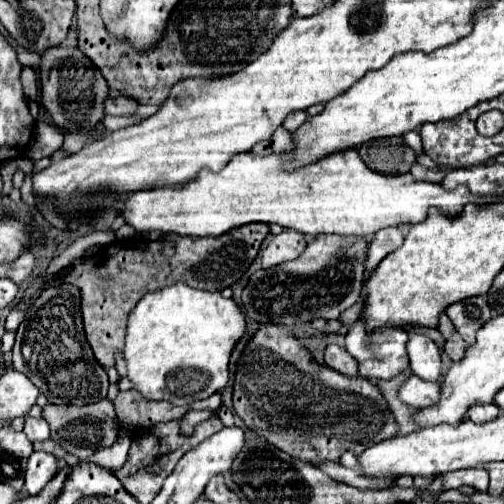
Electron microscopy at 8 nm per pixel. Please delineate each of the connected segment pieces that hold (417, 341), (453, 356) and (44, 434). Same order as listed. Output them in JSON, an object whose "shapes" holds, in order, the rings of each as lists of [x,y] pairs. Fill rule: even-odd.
{"shapes":[[[[410,334],[408,356],[412,372],[422,380],[438,380],[442,376],[442,352],[440,348],[422,334]]],[[[454,334],[452,340],[446,342],[444,352],[450,356],[450,360],[460,360],[460,356],[464,356],[464,348],[468,348],[468,344],[458,334]]],[[[26,416],[26,424],[24,424],[24,434],[36,442],[36,440],[46,440],[50,438],[50,428],[46,424],[44,418],[30,418]]]]}

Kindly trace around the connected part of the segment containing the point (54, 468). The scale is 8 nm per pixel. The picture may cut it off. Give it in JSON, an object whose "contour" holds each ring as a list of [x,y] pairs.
{"contour":[[[34,452],[28,460],[28,468],[26,468],[26,494],[34,496],[38,494],[58,472],[58,460],[56,456],[48,454],[48,452]]]}

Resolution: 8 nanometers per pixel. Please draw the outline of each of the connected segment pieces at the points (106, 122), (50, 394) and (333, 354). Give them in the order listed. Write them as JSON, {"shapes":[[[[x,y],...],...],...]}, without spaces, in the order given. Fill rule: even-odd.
{"shapes":[[[[104,116],[102,126],[104,128],[112,128],[112,132],[114,132],[116,128],[124,128],[124,126],[138,124],[140,120],[144,120],[144,118],[138,118],[138,116]]],[[[72,284],[46,288],[22,320],[12,348],[14,370],[24,372],[50,404],[92,404],[108,394],[106,370],[96,362],[82,326],[80,290]]],[[[328,344],[326,352],[324,352],[324,362],[328,368],[346,374],[346,376],[358,376],[358,364],[356,358],[352,358],[348,354],[348,350],[340,348],[338,344]]]]}

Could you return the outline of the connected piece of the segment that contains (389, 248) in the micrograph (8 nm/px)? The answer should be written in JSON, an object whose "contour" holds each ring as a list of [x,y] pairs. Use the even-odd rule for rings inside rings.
{"contour":[[[384,228],[380,232],[376,232],[372,236],[370,248],[368,248],[368,260],[366,260],[366,274],[370,274],[370,270],[374,270],[380,260],[394,252],[400,244],[404,242],[404,234],[398,228]]]}

